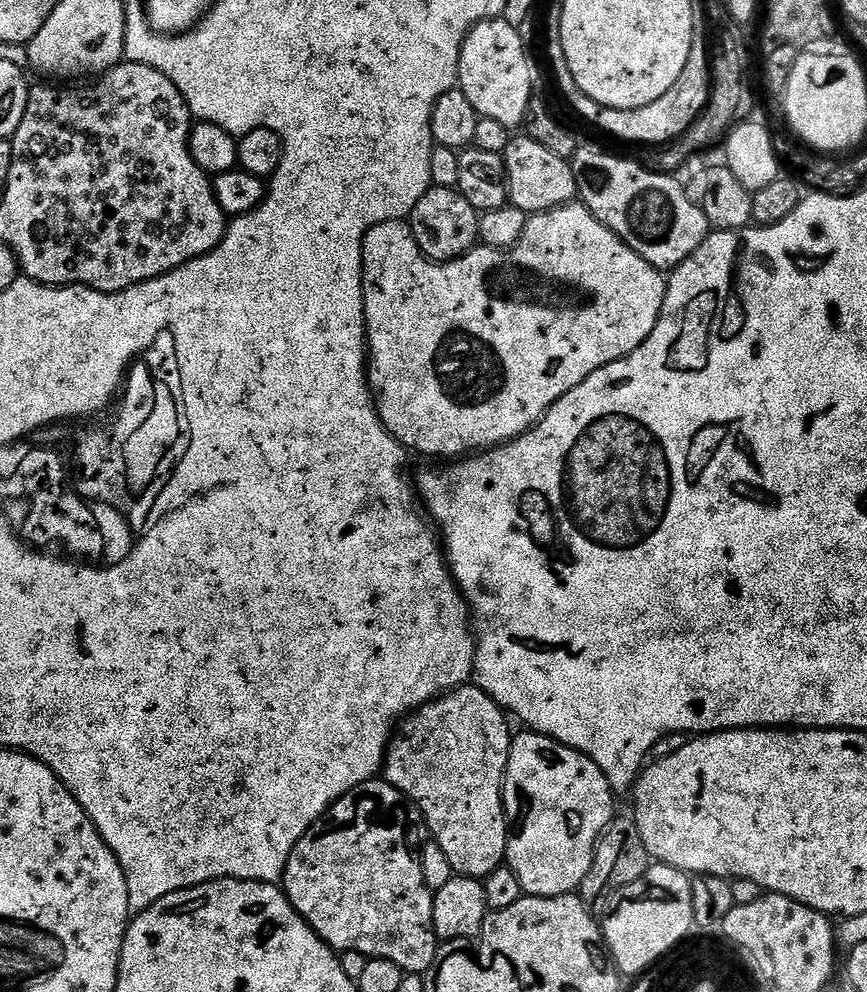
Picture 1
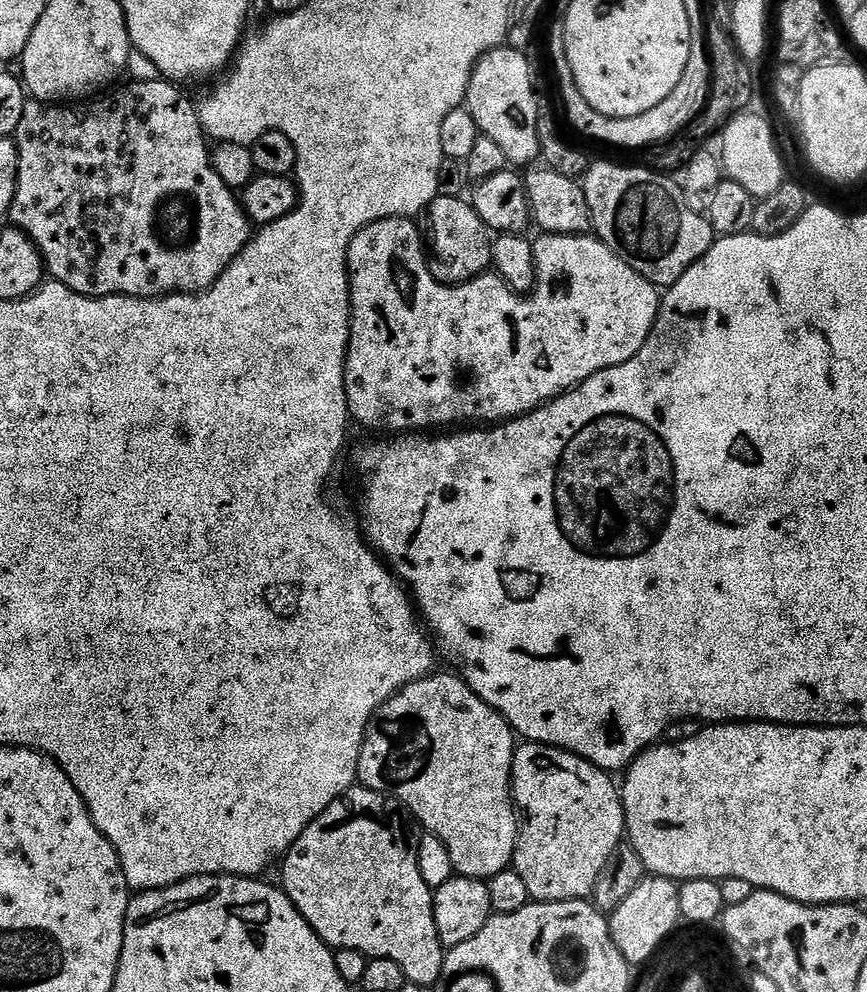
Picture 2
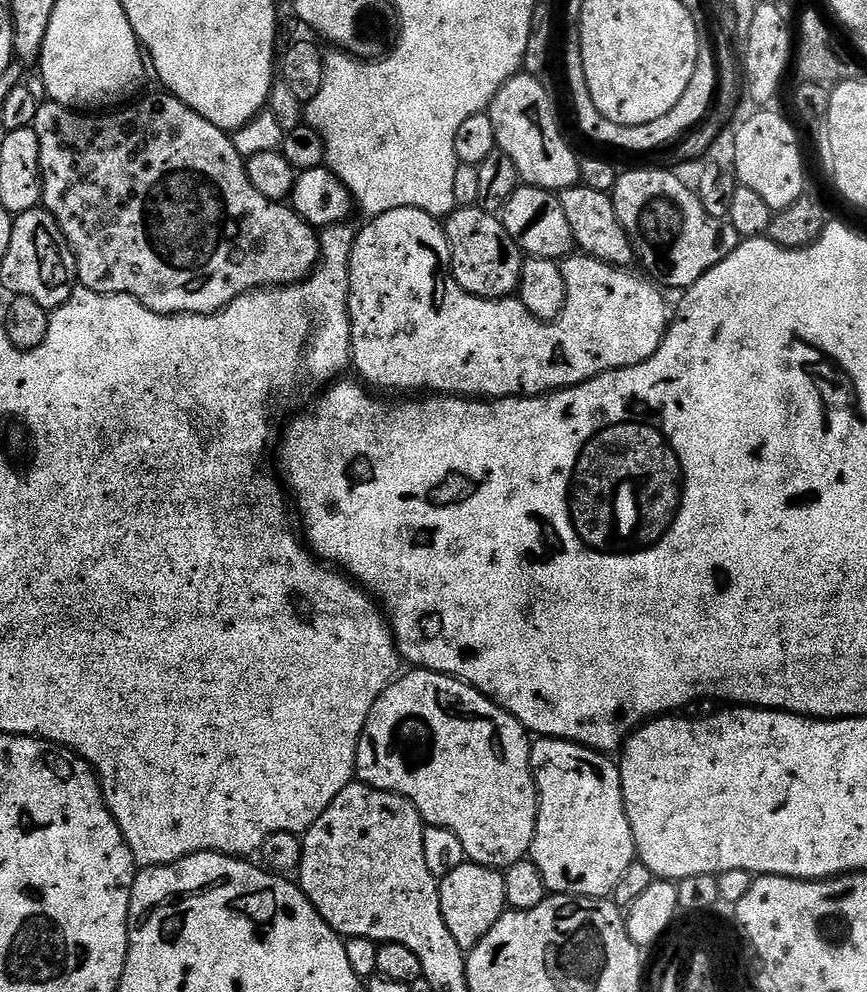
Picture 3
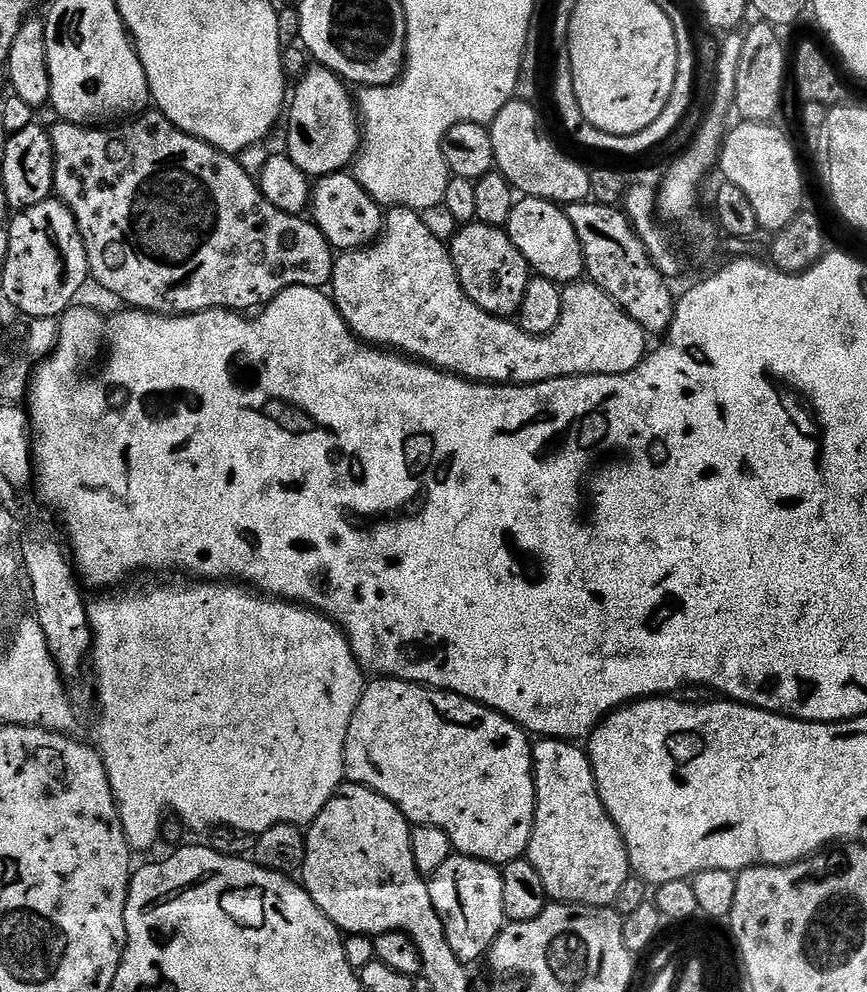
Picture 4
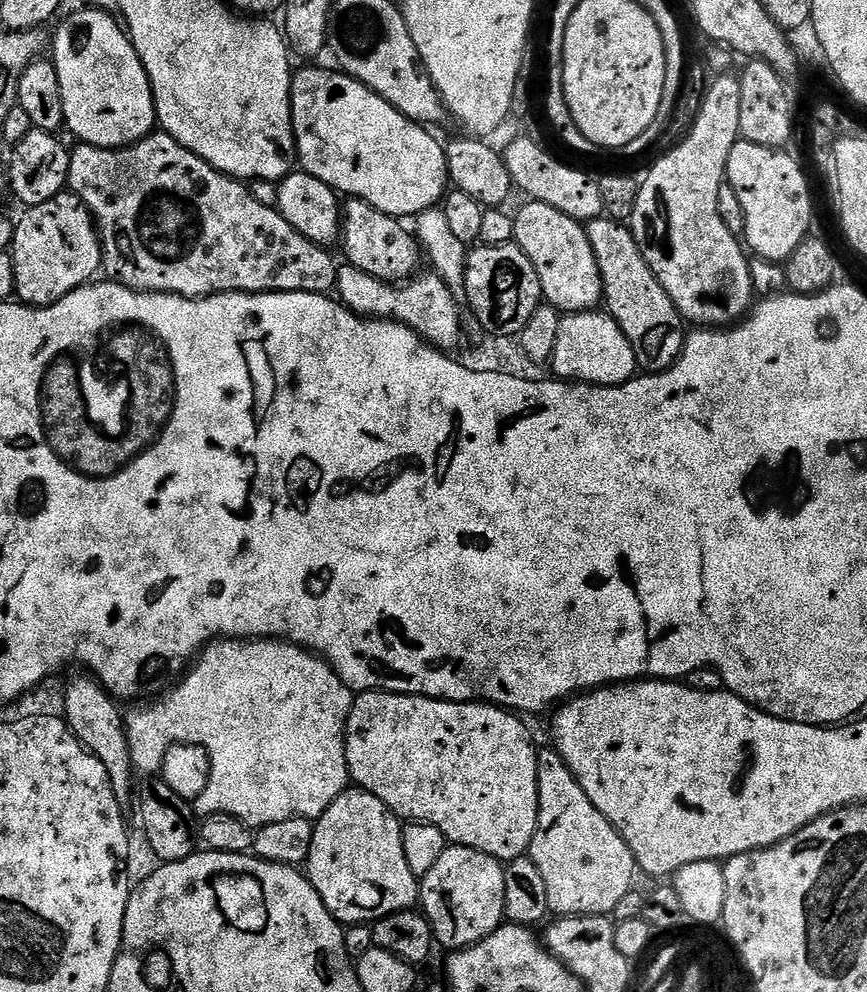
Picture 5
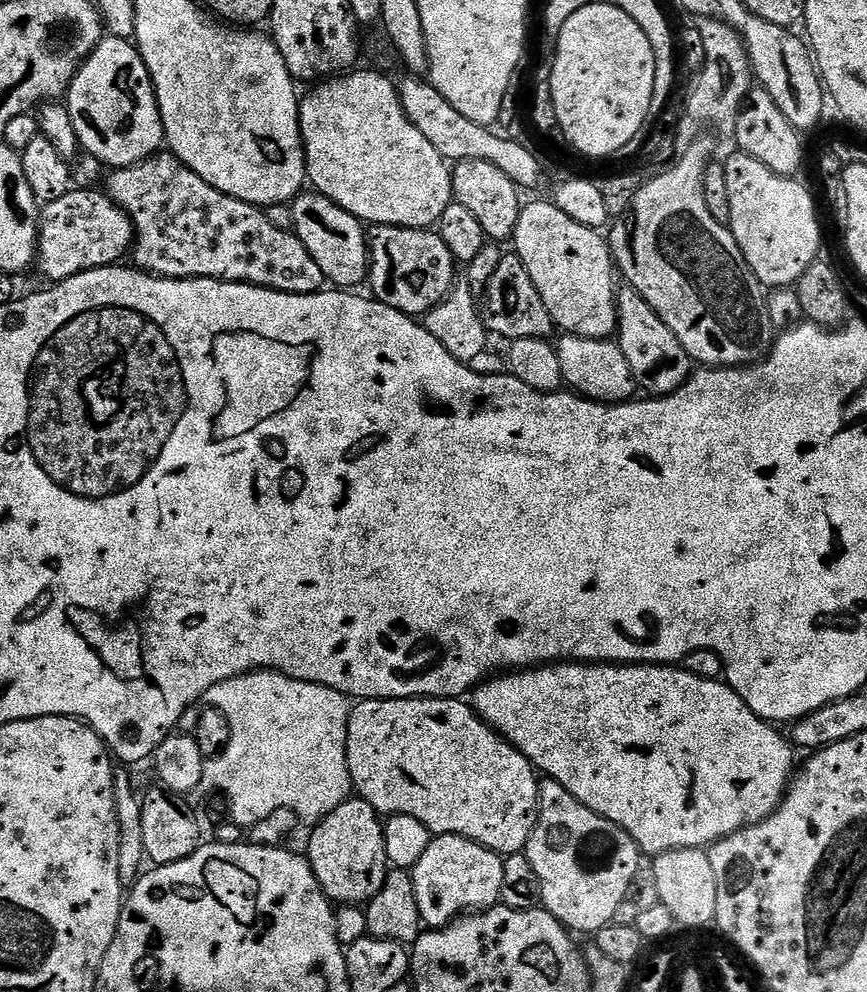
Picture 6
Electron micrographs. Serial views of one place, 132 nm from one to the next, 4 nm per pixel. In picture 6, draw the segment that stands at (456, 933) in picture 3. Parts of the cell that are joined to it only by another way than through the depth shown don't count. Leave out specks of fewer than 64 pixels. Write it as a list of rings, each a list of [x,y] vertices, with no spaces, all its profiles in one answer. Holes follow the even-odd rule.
[[[436,836],[430,846],[426,846],[426,854],[422,854],[422,858],[418,858],[416,865],[410,869],[421,921],[429,929],[445,928],[461,914],[475,914],[486,908],[497,907],[501,903],[503,869],[504,860],[500,853],[491,852],[478,842],[468,840],[464,836]]]

